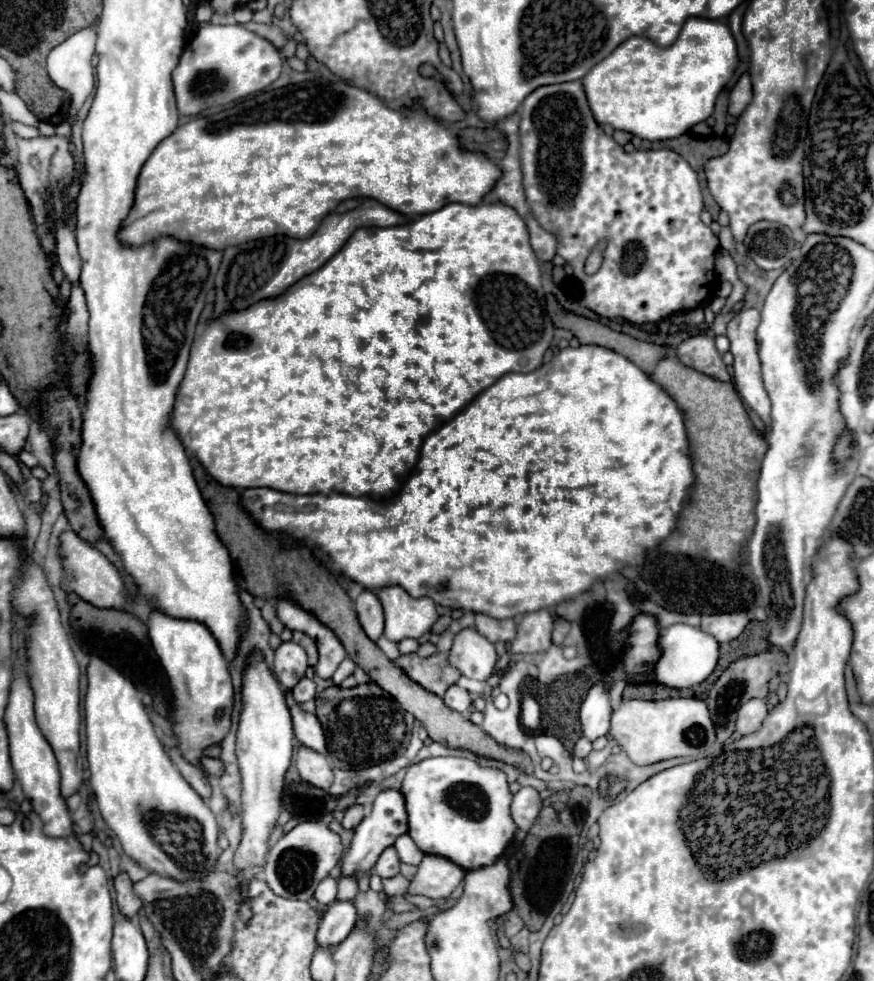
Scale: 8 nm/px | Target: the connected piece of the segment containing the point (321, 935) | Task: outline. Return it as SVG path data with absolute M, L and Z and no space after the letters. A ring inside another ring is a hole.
M334 901L328 911L324 913L318 933L316 933L316 941L324 947L332 947L342 943L348 933L354 929L356 925L356 907L352 901Z

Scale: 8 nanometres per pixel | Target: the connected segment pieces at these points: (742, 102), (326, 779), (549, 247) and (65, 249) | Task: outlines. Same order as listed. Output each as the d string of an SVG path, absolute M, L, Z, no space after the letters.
M744 73L738 83L734 85L732 93L730 93L730 101L728 101L728 111L730 115L738 117L746 107L748 103L752 101L752 85L750 85L750 75Z
M300 747L298 755L296 755L296 769L300 773L300 777L308 783L312 783L318 789L328 789L334 781L332 775L332 767L326 759L326 755L312 751L308 747Z
M530 217L526 221L526 225L528 225L528 231L530 231L530 245L532 245L534 253L536 253L536 259L540 263L552 261L552 257L556 255L556 239L554 239L554 235L544 231L534 217Z
M60 225L60 229L56 229L56 257L58 257L58 263L62 267L64 277L72 285L78 285L78 279L80 279L80 255L78 255L74 231L68 225Z

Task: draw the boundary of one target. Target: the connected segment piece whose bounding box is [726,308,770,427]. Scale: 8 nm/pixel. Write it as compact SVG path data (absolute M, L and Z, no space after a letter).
M756 309L740 311L730 321L730 327L726 331L726 337L730 339L730 353L734 355L734 387L742 401L766 423L770 425L770 399L762 385L762 373L760 373L760 359L756 349L756 325L760 323L760 313Z

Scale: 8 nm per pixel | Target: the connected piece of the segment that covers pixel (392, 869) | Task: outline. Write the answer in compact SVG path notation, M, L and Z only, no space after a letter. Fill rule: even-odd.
M386 847L384 853L380 855L380 859L374 865L374 873L378 873L382 879L394 877L400 873L400 859L394 847Z

